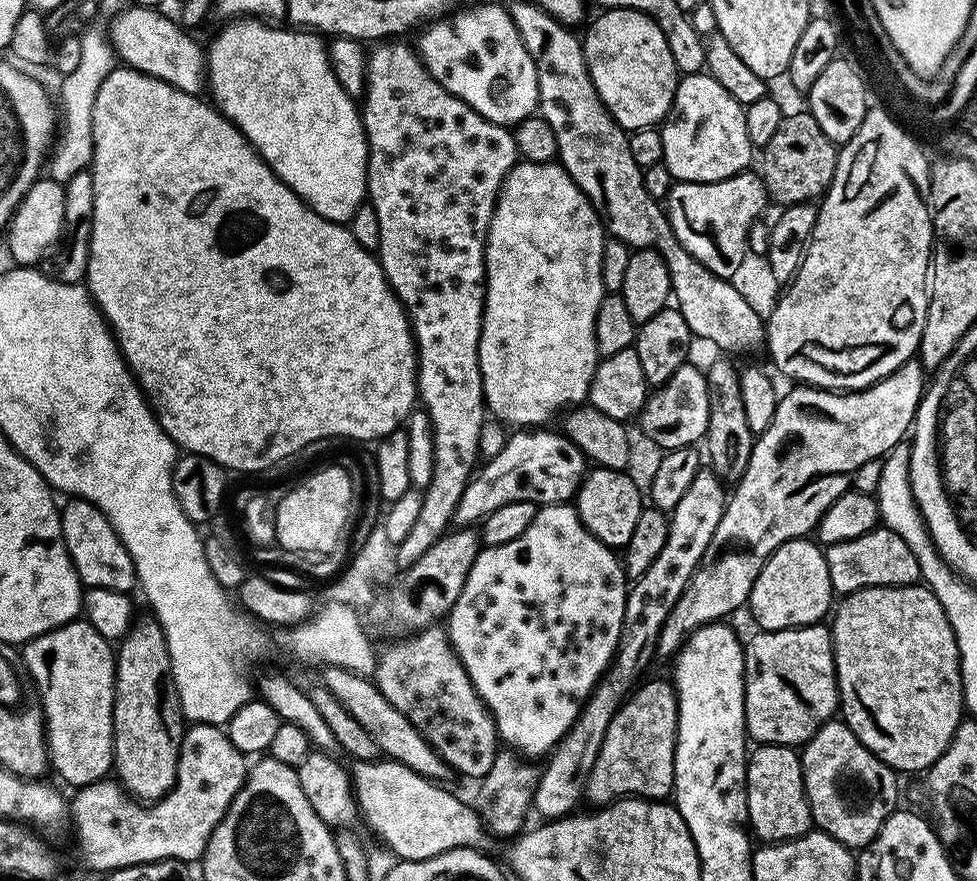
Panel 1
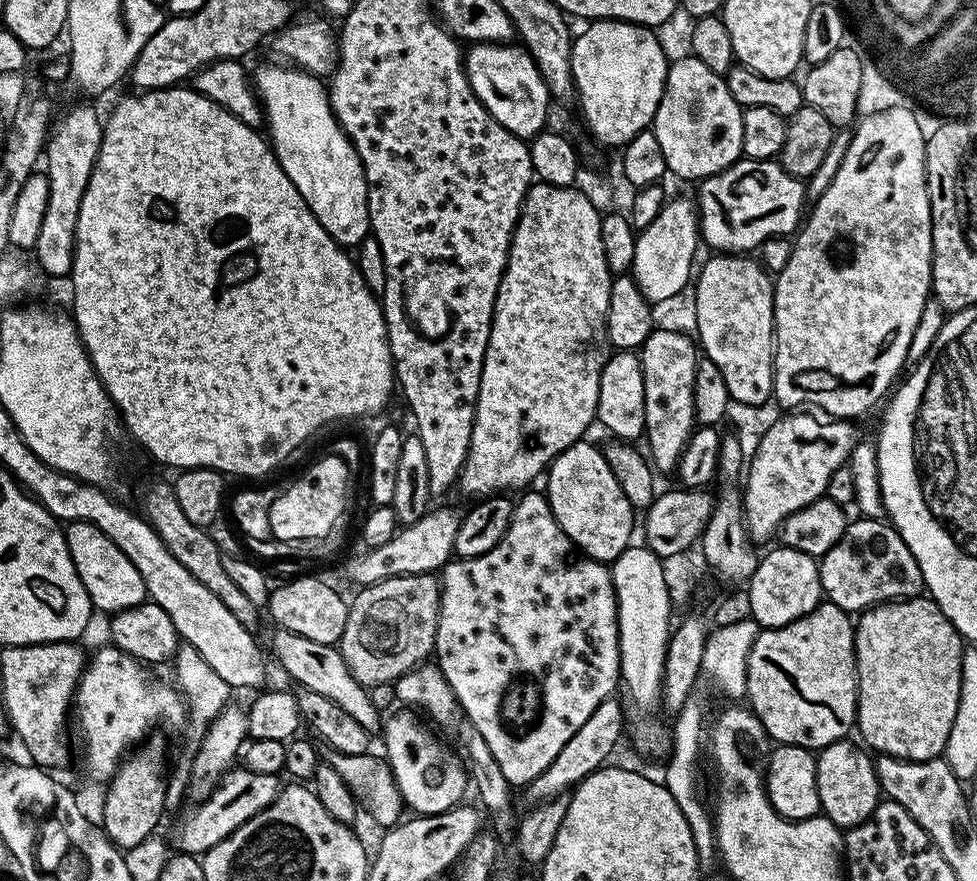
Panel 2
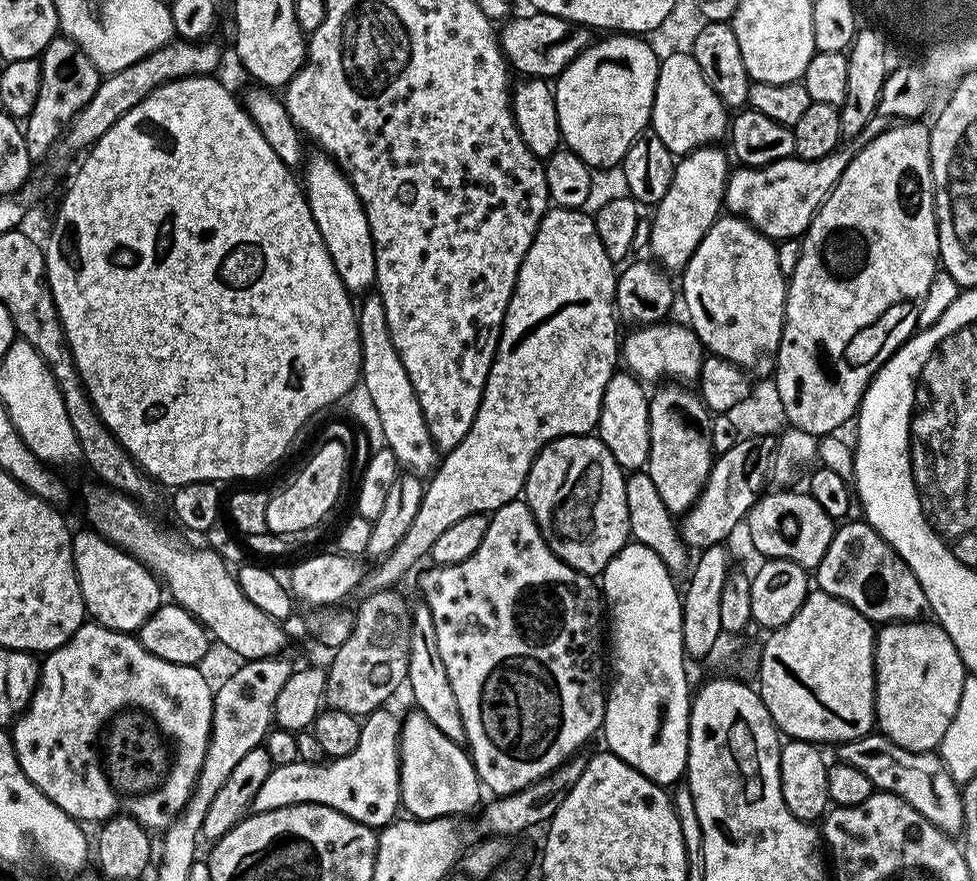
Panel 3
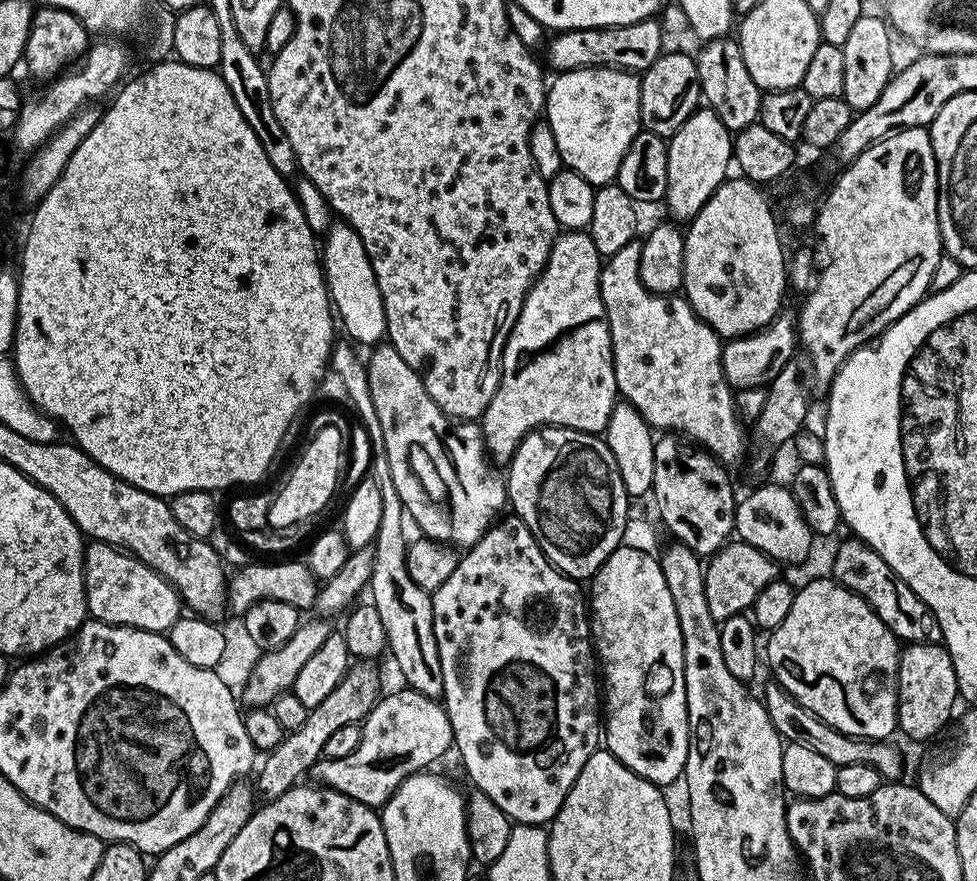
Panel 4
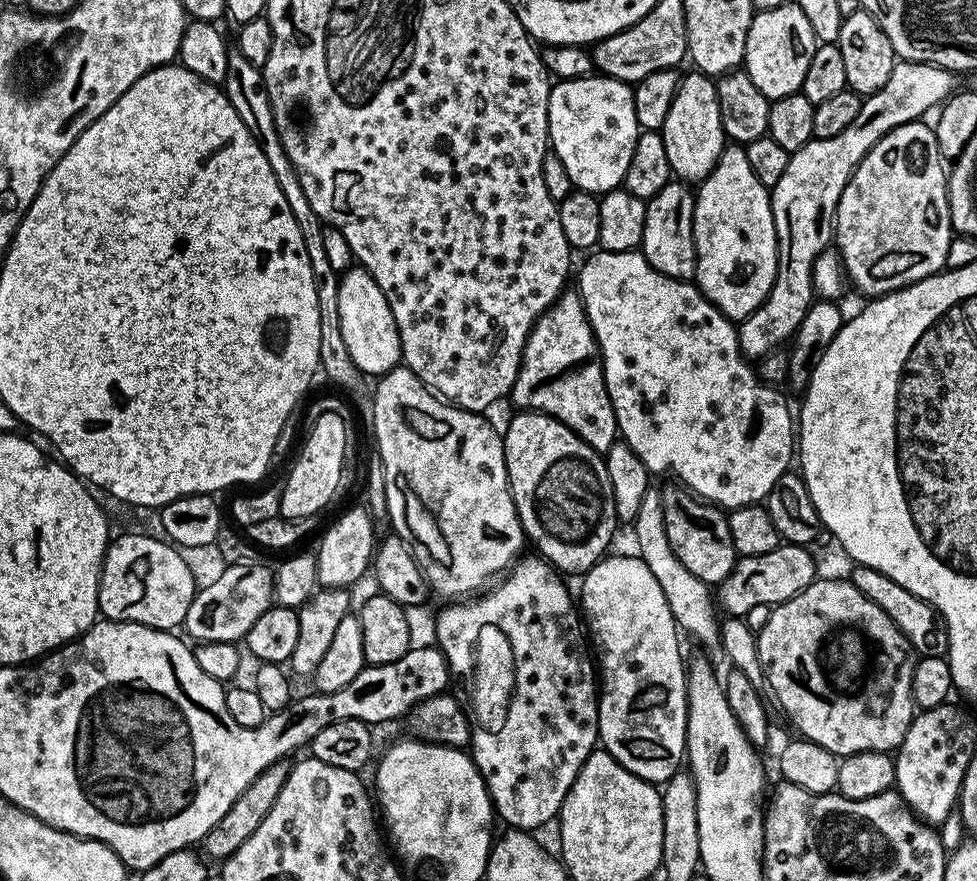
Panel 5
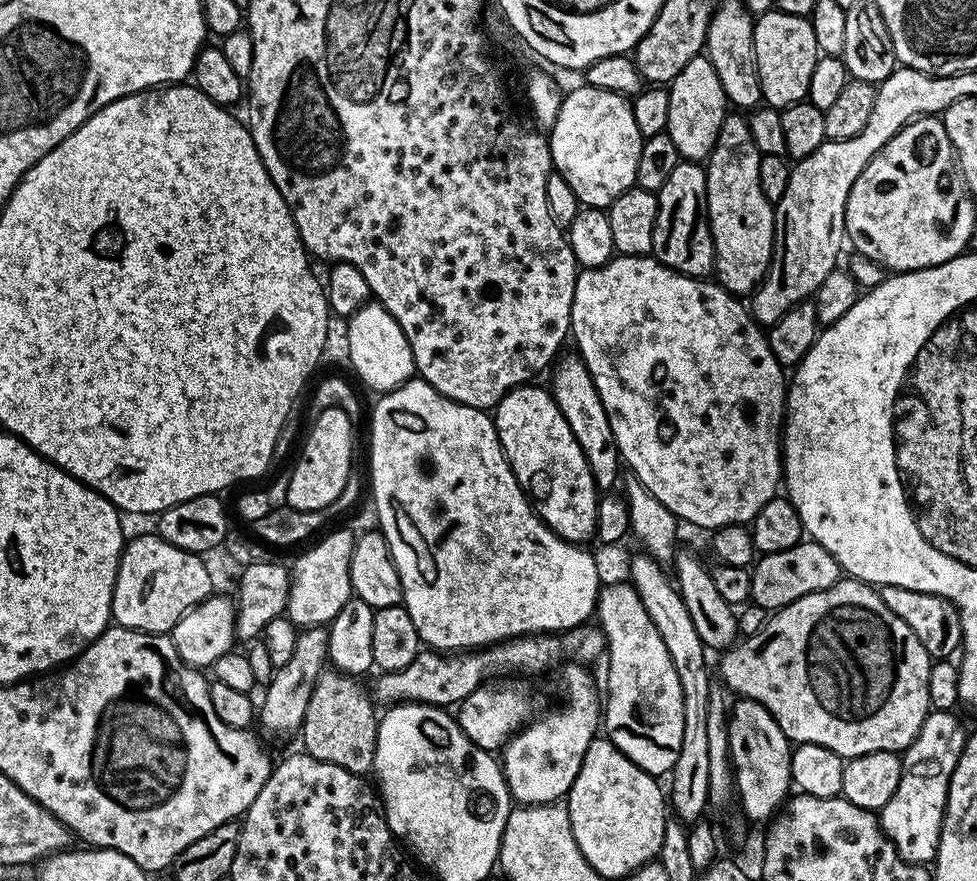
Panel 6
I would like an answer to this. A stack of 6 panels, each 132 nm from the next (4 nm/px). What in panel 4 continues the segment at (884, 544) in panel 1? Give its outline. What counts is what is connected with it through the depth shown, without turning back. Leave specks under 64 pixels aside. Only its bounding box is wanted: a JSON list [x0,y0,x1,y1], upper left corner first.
[831,538,944,644]

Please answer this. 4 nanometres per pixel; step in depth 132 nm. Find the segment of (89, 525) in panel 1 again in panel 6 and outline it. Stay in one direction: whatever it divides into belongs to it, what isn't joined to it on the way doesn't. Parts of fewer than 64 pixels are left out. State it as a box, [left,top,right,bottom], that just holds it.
[112,534,213,634]

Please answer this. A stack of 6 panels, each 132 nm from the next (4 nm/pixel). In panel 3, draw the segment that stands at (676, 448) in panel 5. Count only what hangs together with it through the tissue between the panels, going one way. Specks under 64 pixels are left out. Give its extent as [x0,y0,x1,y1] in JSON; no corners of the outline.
[622,323,706,382]

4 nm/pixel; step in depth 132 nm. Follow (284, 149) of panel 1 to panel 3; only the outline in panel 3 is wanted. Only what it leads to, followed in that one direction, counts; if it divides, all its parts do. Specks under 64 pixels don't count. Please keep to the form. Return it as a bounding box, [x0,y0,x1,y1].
[302,155,376,293]

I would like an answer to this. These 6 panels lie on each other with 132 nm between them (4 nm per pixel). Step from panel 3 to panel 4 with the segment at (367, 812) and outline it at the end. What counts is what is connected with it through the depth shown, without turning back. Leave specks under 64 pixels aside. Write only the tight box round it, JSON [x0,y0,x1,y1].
[310,686,453,810]

